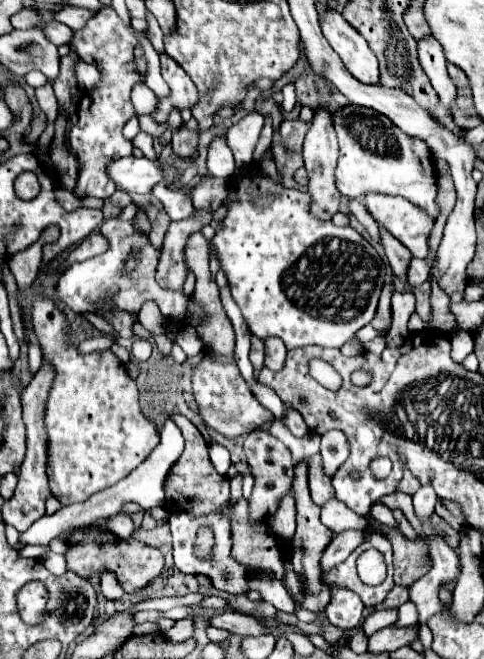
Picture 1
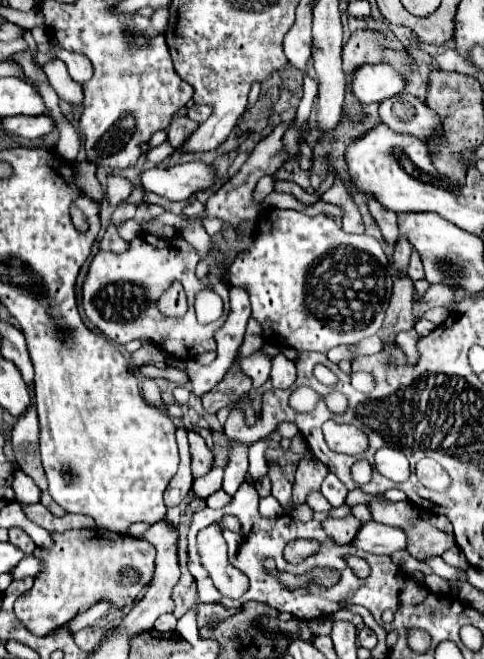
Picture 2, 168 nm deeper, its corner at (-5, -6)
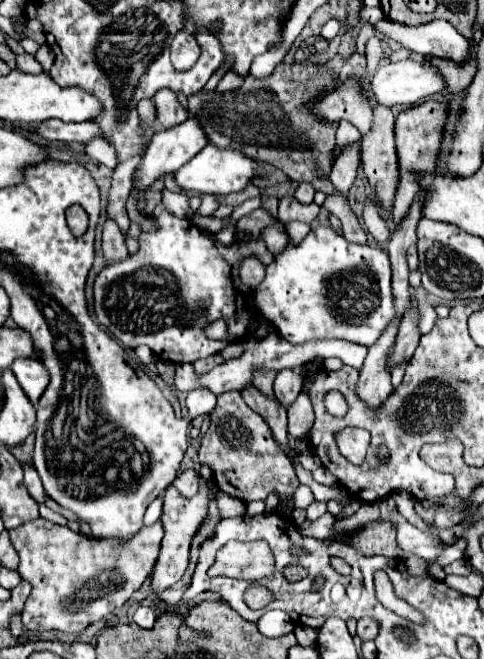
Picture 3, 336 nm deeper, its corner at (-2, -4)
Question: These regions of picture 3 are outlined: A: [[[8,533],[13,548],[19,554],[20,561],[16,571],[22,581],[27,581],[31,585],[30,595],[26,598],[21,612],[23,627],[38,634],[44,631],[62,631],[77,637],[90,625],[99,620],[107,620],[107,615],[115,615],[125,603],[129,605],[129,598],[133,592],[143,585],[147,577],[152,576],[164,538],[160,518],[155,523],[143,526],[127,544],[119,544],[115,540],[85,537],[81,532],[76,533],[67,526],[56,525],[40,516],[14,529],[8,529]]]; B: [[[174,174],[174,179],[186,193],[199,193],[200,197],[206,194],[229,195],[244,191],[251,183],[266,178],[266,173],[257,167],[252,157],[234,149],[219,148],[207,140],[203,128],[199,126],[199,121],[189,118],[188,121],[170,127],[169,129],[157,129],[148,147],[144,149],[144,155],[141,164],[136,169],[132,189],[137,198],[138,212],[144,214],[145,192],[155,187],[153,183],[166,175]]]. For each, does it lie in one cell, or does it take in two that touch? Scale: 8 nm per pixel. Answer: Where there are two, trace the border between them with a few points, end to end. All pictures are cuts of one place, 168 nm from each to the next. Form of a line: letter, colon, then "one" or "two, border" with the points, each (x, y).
A: one
B: two, border (209, 144), (199, 150), (173, 173)

